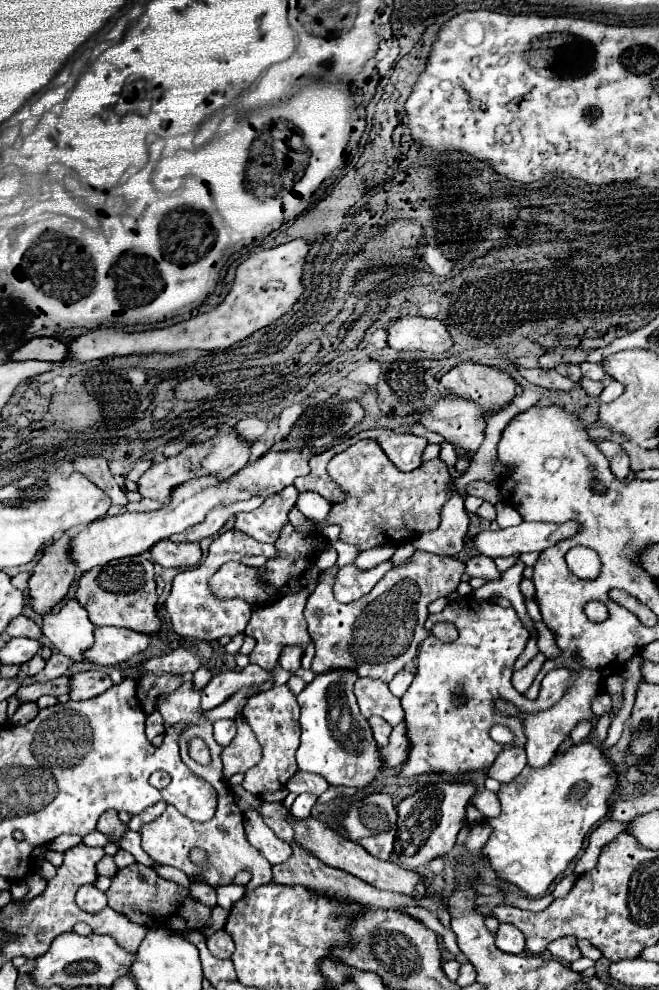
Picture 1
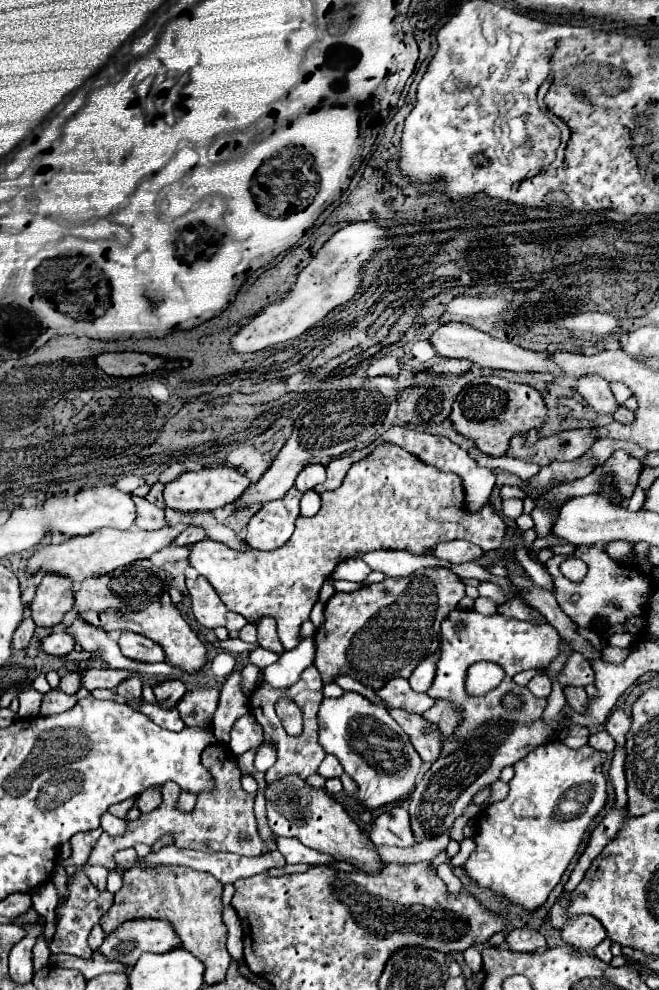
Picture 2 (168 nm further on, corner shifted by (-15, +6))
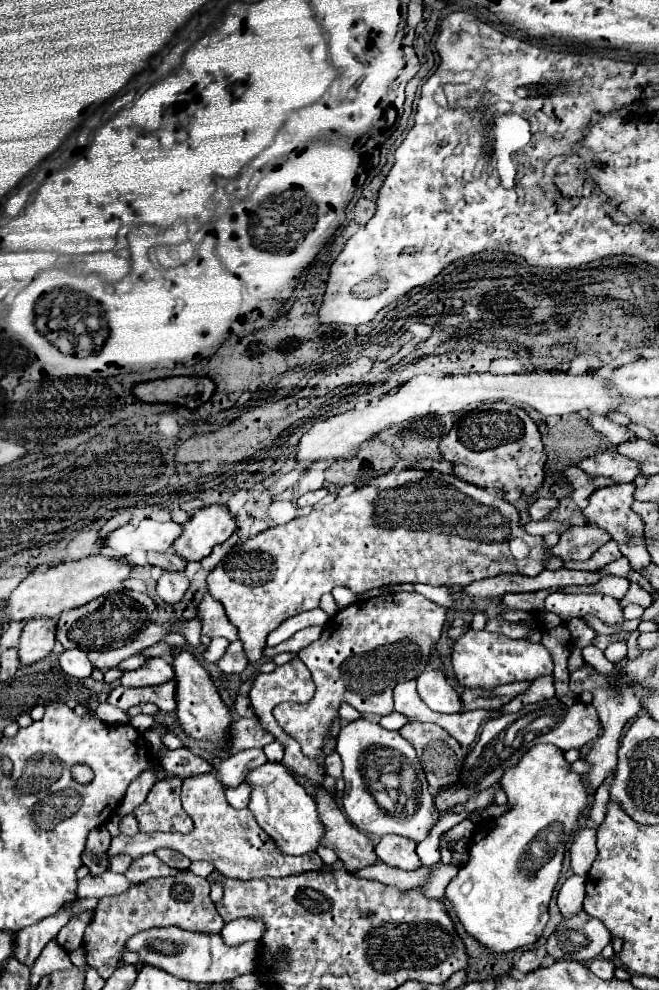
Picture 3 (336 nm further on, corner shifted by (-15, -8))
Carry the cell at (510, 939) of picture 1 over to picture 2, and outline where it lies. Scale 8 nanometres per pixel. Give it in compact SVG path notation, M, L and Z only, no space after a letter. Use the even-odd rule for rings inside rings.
M513 929L509 935L507 935L507 945L511 951L519 951L519 953L535 953L543 947L547 947L545 943L545 937L535 931L535 929Z

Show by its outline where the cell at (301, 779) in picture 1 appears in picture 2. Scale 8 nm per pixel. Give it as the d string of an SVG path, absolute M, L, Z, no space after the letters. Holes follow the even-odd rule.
M325 755L325 759L321 761L321 765L319 765L319 769L317 769L317 775L325 777L325 779L341 777L341 775L343 775L343 767L341 767L341 763L339 763L333 755Z

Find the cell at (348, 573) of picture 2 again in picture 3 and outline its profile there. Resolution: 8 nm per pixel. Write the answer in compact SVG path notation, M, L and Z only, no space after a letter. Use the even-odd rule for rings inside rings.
M335 587L335 591L331 591L335 603L337 603L337 611L341 611L343 607L349 607L351 603L357 601L355 595L351 595L351 591L347 587Z

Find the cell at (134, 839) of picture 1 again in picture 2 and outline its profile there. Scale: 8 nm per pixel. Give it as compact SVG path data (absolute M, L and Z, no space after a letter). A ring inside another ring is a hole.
M105 813L103 819L101 819L101 829L113 837L117 837L119 833L123 833L127 829L127 821L125 819L119 819L111 813Z

